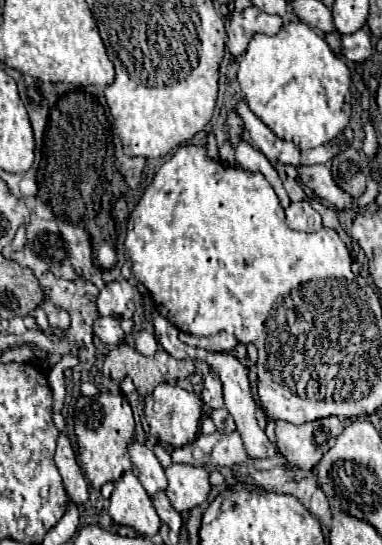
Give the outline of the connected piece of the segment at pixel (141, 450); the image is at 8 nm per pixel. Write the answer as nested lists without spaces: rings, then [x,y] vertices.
[[[133,441],[129,447],[129,455],[133,461],[133,473],[137,475],[149,497],[155,497],[155,493],[167,489],[165,471],[149,447]]]

